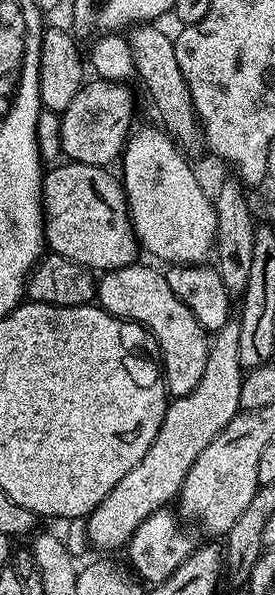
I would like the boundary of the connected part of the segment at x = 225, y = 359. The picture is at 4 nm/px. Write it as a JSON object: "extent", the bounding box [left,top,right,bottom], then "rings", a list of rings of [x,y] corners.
{"extent":[86,317,245,551],"rings":[[[230,317],[225,325],[223,325],[223,329],[214,332],[214,335],[210,338],[210,344],[208,349],[208,359],[206,368],[203,369],[203,375],[199,379],[199,384],[191,391],[191,393],[187,395],[178,396],[174,398],[165,408],[165,413],[163,417],[163,424],[160,425],[159,433],[156,434],[155,441],[151,443],[151,448],[147,449],[147,453],[143,455],[143,460],[140,461],[137,465],[135,465],[134,469],[131,469],[129,473],[126,474],[119,481],[117,485],[115,485],[115,489],[108,494],[108,497],[104,499],[103,502],[97,506],[92,513],[86,518],[86,540],[88,544],[93,548],[93,546],[103,549],[105,551],[111,551],[113,549],[117,549],[119,547],[124,548],[129,539],[134,535],[135,529],[139,527],[151,515],[151,513],[155,511],[160,511],[163,508],[166,508],[169,505],[169,501],[173,498],[173,500],[180,494],[181,487],[183,481],[186,479],[187,473],[191,469],[191,465],[195,463],[196,457],[199,457],[200,453],[203,453],[203,449],[207,447],[214,440],[214,438],[234,419],[234,417],[240,412],[239,407],[239,396],[240,390],[242,388],[242,381],[245,376],[244,368],[239,361],[239,329],[241,328],[241,320],[237,317]]]}

